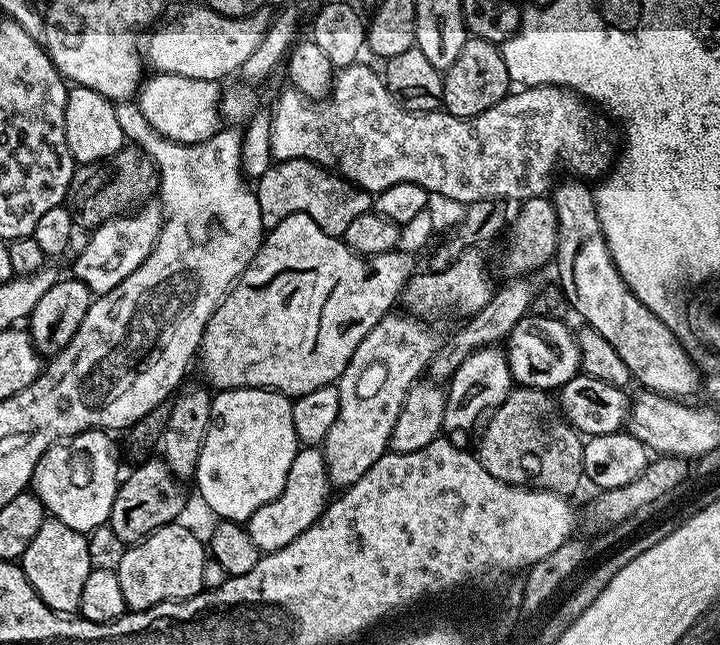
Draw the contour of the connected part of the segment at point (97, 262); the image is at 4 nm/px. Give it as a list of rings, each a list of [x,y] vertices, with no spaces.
[[[148,203],[140,206],[145,208],[140,208],[129,216],[117,214],[111,220],[97,223],[93,227],[97,228],[93,230],[92,237],[77,254],[76,261],[72,264],[71,275],[80,280],[96,296],[105,296],[107,292],[114,290],[114,286],[130,278],[130,274],[134,274],[134,270],[138,270],[138,266],[146,262],[150,250],[154,250],[164,218],[159,203]]]

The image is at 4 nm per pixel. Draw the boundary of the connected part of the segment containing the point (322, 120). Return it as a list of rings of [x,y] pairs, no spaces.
[[[364,62],[339,69],[332,81],[331,92],[323,100],[310,102],[295,88],[288,86],[285,89],[276,105],[270,108],[273,161],[309,160],[373,194],[386,190],[386,186],[398,186],[398,182],[414,182],[433,197],[445,196],[460,206],[479,200],[523,202],[545,195],[553,187],[552,175],[559,168],[569,168],[572,171],[569,173],[580,178],[603,177],[618,152],[618,132],[613,121],[591,100],[554,84],[524,86],[509,91],[497,104],[490,106],[490,110],[470,118],[458,118],[443,110],[405,112],[385,86],[383,75],[377,69],[375,72],[367,68]]]

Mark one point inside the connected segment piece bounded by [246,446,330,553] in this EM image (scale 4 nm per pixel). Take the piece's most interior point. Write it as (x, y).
(304, 498)

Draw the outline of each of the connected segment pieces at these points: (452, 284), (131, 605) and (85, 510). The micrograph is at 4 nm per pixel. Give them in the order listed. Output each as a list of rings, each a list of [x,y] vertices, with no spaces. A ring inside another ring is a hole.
[[[469,246],[448,269],[413,273],[405,284],[400,299],[401,305],[406,306],[405,311],[417,318],[429,318],[428,316],[448,312],[458,304],[459,310],[464,312],[463,315],[469,316],[486,306],[486,302],[492,297],[494,286],[486,276],[486,260],[482,251],[484,250],[481,247]]]
[[[173,522],[154,530],[145,540],[125,547],[120,561],[114,564],[118,583],[122,585],[125,609],[141,612],[168,600],[189,600],[191,596],[205,591],[202,570],[206,559],[206,544],[199,540],[180,522]]]
[[[92,428],[67,442],[51,444],[34,466],[31,491],[44,504],[49,517],[66,522],[70,530],[92,534],[95,528],[104,528],[114,506],[116,490],[120,487],[120,456],[116,444],[107,431]]]

